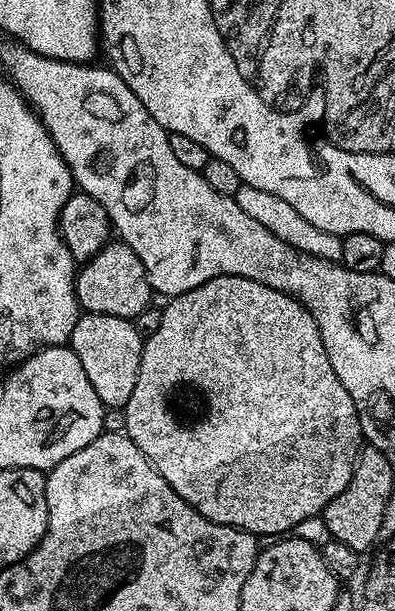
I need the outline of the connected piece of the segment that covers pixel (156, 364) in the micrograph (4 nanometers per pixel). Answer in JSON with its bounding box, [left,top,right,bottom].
[124,274,364,536]

